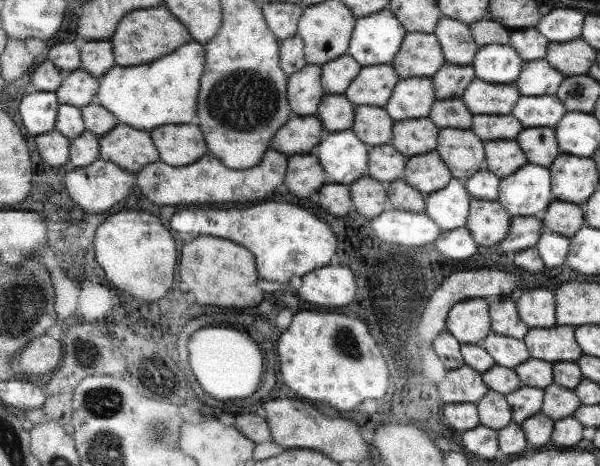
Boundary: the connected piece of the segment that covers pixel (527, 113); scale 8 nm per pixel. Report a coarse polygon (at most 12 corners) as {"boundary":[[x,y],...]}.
{"boundary":[[555,94],[521,96],[524,128],[553,129],[568,112]]}

